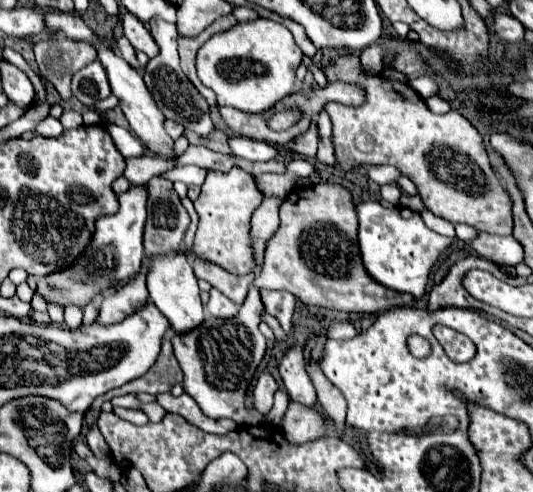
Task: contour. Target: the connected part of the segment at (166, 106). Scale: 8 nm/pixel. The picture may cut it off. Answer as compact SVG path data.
M151 19L149 21L149 31L155 39L155 43L159 45L161 53L153 59L149 59L143 79L147 89L153 93L155 103L159 105L159 109L165 113L167 119L173 119L177 123L181 123L185 129L191 129L199 135L209 135L215 125L209 117L209 105L205 103L205 99L201 97L201 93L193 87L193 83L185 77L185 73L179 67L179 55L177 55L177 27L173 23L167 23L163 19Z

